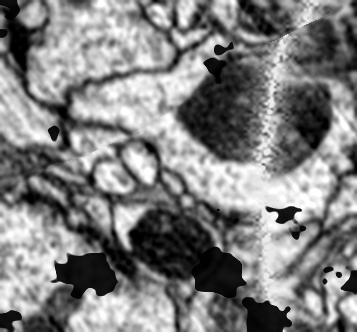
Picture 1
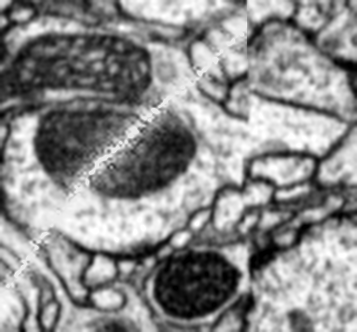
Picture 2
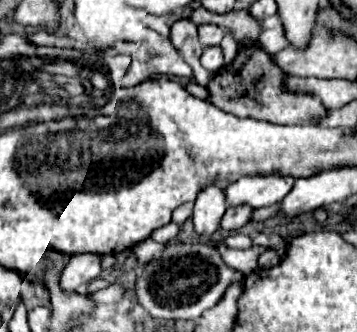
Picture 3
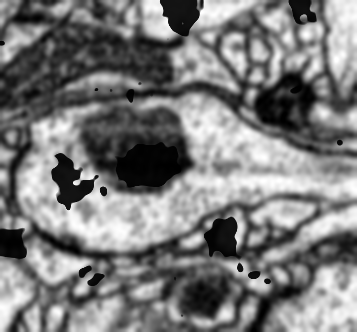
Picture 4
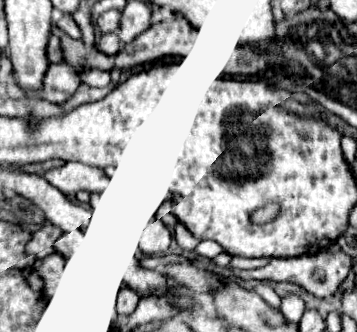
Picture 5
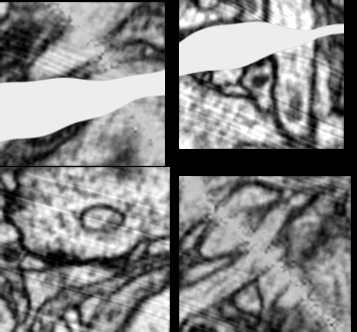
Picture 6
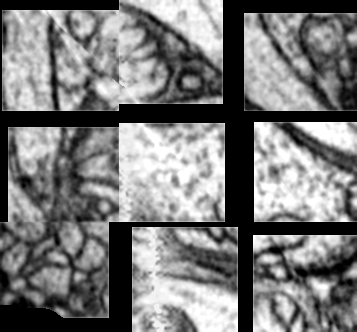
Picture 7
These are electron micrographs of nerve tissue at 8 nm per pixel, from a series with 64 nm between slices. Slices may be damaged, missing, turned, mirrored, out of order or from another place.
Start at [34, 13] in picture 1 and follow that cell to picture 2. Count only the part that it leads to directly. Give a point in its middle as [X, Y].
[354, 41]

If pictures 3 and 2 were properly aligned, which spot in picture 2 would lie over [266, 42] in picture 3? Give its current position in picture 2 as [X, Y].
[292, 22]

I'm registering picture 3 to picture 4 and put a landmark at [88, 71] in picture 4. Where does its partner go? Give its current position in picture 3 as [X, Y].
[29, 103]

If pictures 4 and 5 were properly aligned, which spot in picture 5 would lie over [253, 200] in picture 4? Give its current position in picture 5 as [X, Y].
[103, 165]

